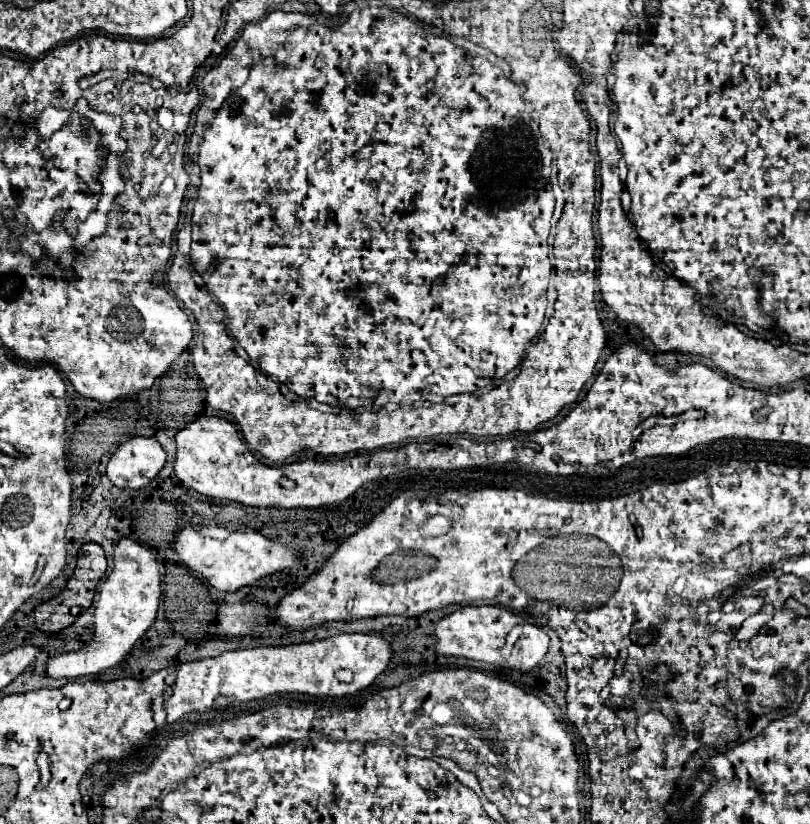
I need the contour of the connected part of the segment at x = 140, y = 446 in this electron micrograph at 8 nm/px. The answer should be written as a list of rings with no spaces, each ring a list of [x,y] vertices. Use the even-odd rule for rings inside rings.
[[[134,436],[110,458],[106,474],[118,488],[140,490],[162,470],[166,452],[154,438]]]

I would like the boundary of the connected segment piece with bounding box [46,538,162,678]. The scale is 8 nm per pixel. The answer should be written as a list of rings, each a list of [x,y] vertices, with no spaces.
[[[122,538],[114,550],[114,570],[102,582],[98,604],[94,610],[94,638],[92,644],[50,658],[47,662],[47,674],[53,678],[74,678],[97,675],[116,666],[134,646],[134,642],[154,624],[162,596],[160,568],[150,550],[132,538]]]

